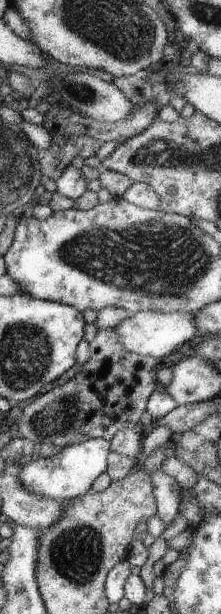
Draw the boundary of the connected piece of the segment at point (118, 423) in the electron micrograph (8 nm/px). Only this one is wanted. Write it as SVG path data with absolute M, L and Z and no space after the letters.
M113 328L98 330L89 347L91 356L76 378L34 398L23 409L17 425L24 439L64 449L91 439L111 442L118 432L139 428L150 398L164 388L156 380L162 360L129 352Z

